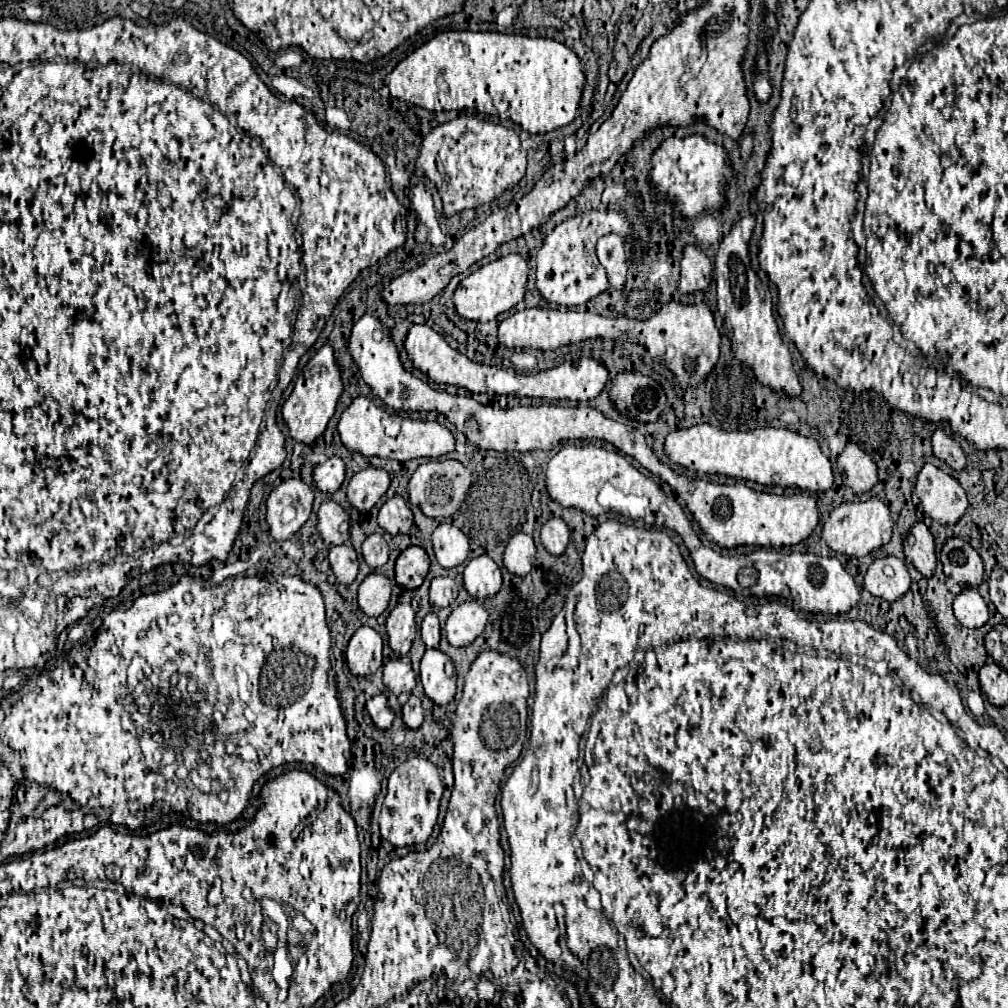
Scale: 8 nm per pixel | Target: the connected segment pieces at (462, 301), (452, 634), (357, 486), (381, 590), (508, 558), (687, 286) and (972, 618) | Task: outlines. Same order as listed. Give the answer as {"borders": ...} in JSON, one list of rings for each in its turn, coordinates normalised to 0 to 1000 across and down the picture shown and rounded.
{"borders":[[[[506,251],[502,255],[496,255],[496,257],[476,265],[474,269],[466,271],[462,277],[456,279],[456,283],[454,283],[452,291],[450,291],[452,309],[460,316],[488,318],[496,311],[506,309],[512,301],[520,299],[522,279],[524,279],[524,259],[518,253]]],[[[474,596],[456,598],[442,616],[442,630],[446,640],[460,642],[466,640],[482,622],[484,606]]],[[[365,463],[355,467],[345,479],[345,497],[355,507],[367,507],[387,483],[387,469],[383,465]]],[[[367,568],[355,582],[355,600],[365,612],[379,610],[387,598],[389,580],[383,570]]],[[[512,529],[502,541],[500,563],[510,570],[520,572],[526,568],[530,553],[532,553],[532,541],[528,533],[522,529]]],[[[681,243],[677,249],[677,291],[700,287],[706,275],[706,259],[692,243]]],[[[956,584],[946,592],[946,610],[956,622],[974,622],[980,616],[980,602],[970,584]]]]}

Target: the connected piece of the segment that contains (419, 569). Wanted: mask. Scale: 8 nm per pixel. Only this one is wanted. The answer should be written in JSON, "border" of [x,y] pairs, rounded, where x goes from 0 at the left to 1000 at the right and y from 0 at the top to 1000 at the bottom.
{"border":[[[405,543],[393,555],[393,576],[401,584],[415,584],[425,570],[427,555],[419,543]]]}

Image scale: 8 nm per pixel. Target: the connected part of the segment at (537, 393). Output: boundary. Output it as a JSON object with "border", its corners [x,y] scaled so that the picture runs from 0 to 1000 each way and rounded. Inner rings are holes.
{"border":[[[577,354],[573,358],[562,358],[550,366],[536,368],[532,372],[520,372],[516,374],[518,384],[514,392],[524,394],[536,394],[536,396],[565,396],[565,398],[585,398],[595,392],[599,382],[603,380],[603,366],[595,356],[589,354]]]}

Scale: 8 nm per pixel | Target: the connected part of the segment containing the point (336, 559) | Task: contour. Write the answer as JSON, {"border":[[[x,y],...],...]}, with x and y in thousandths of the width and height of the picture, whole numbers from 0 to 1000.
{"border":[[[347,539],[327,543],[325,555],[329,561],[329,568],[333,570],[333,574],[337,578],[347,580],[353,574],[353,570],[355,570],[355,549],[351,547],[351,543]]]}

